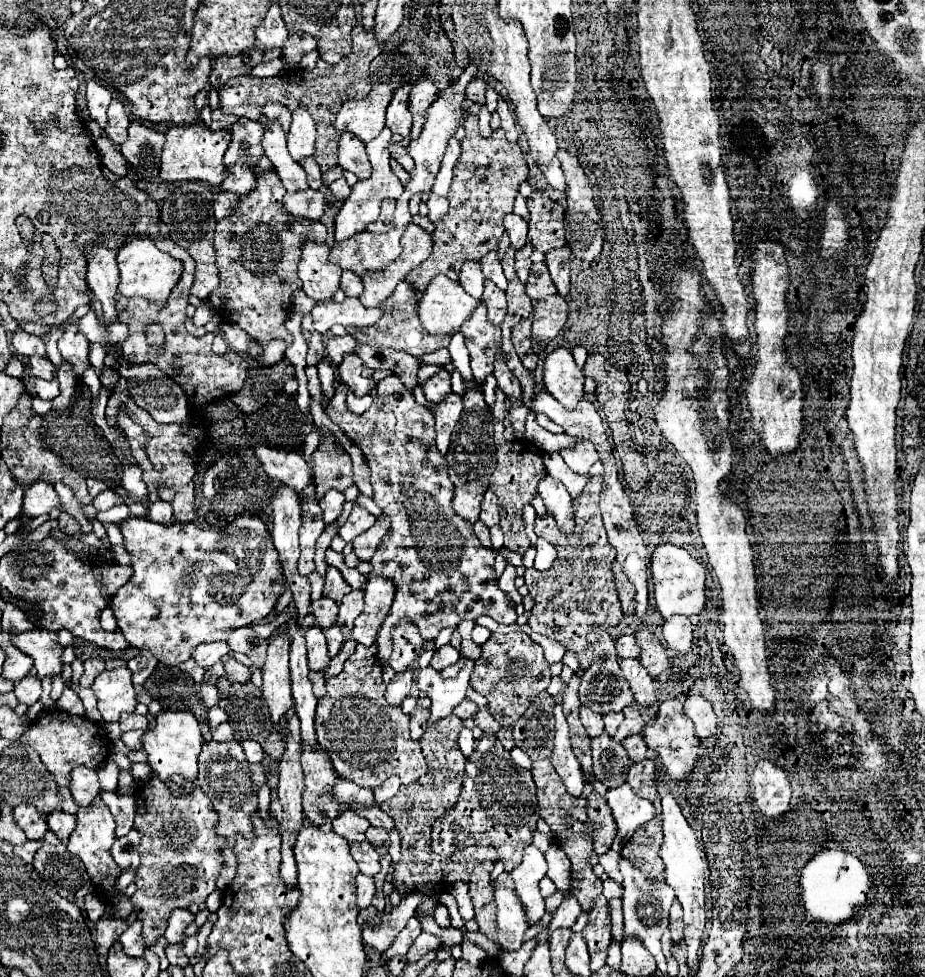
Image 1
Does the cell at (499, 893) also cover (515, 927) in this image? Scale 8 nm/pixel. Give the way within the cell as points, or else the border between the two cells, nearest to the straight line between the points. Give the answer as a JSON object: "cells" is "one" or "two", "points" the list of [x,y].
{"cells":"one","points":[[513,926]]}

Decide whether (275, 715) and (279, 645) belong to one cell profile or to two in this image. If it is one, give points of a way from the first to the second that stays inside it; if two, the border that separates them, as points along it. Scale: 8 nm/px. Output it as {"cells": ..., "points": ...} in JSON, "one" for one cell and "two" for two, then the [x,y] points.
{"cells":"one","points":[[280,680]]}

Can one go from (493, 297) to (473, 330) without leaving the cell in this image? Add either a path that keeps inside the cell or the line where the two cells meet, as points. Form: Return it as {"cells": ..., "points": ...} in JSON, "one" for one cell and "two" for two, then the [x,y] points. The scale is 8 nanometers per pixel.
{"cells":"two","points":[[481,303],[484,303],[486,305],[487,319],[489,319],[489,321],[493,323],[494,326],[501,326]]}

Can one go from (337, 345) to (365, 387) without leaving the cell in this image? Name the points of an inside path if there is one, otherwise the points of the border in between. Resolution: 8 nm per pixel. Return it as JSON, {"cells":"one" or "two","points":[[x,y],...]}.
{"cells":"two","points":[[335,367],[339,365],[339,363],[342,363],[342,360],[345,358],[345,355],[347,353],[356,353]]}

